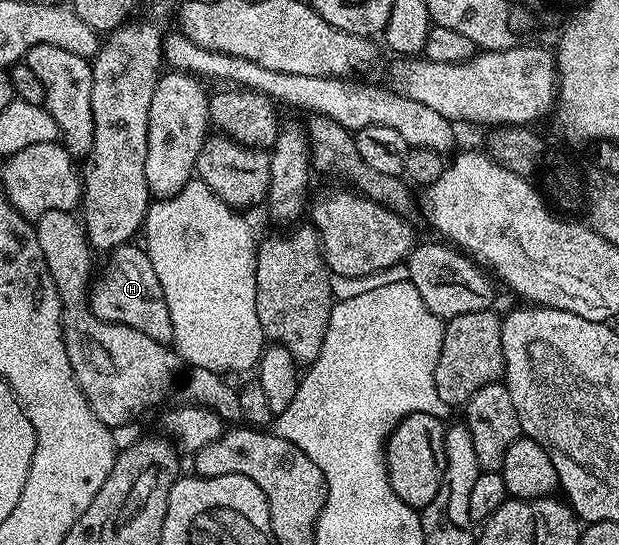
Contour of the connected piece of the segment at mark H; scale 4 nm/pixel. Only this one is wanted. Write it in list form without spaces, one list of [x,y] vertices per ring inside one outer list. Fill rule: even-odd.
[[[127,242],[108,252],[105,276],[98,287],[96,284],[92,288],[87,299],[89,309],[95,318],[102,319],[105,323],[127,325],[139,333],[147,333],[151,341],[172,344],[171,313],[167,313],[167,301],[163,297],[159,277],[155,277],[155,269],[148,253],[140,246],[133,246],[132,242]]]

